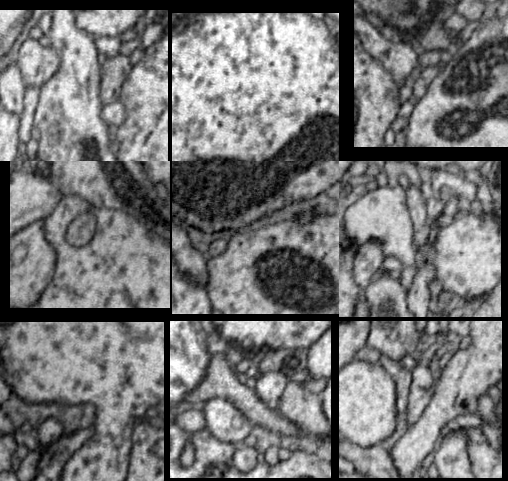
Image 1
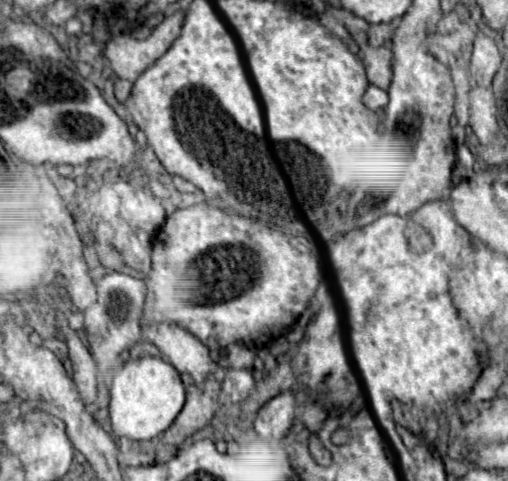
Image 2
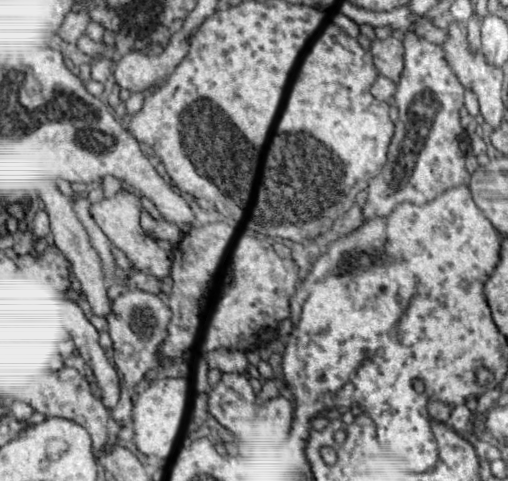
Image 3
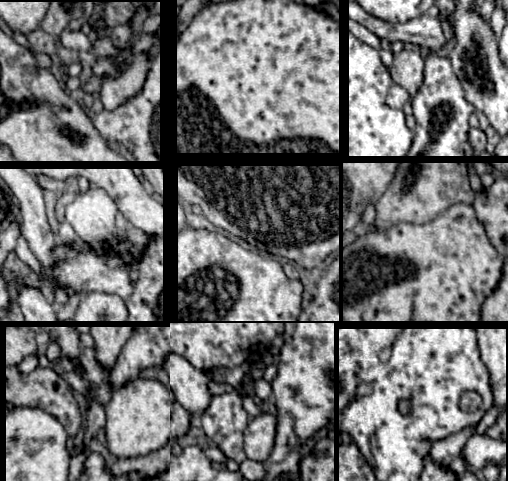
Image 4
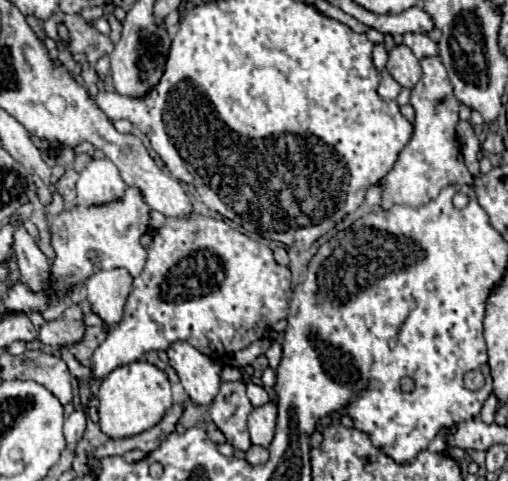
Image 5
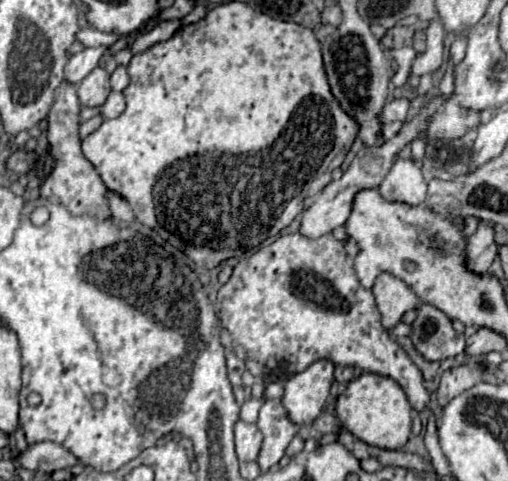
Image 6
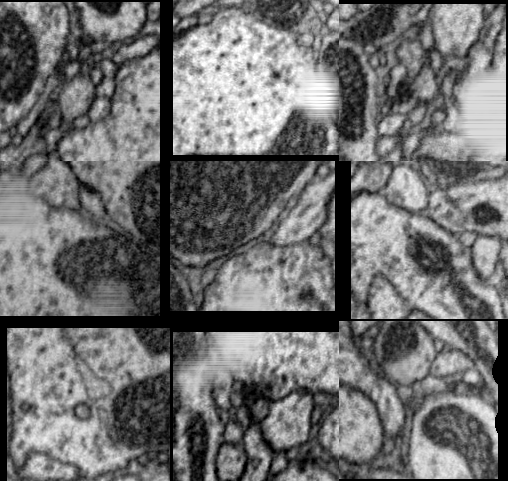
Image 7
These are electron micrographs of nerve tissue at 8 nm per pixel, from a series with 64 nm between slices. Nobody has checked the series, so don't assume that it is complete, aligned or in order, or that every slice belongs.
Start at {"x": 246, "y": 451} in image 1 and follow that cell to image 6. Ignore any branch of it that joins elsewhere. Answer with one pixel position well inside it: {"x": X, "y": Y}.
{"x": 249, "y": 471}

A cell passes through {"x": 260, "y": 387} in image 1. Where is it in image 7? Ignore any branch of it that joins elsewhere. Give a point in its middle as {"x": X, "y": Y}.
{"x": 259, "y": 455}

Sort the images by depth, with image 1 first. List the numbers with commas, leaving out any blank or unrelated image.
1, 2, 3, 4, 5, 6, 7

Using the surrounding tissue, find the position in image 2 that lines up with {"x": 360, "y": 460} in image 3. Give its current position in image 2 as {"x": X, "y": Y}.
{"x": 356, "y": 463}

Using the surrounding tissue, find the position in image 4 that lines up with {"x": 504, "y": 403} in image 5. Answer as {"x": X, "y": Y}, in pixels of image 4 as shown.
{"x": 501, "y": 423}

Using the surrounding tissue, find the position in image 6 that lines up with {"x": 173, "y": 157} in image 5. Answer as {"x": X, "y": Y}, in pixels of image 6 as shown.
{"x": 327, "y": 168}

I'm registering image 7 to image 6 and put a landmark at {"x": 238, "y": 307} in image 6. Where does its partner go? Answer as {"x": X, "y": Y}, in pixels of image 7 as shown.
{"x": 219, "y": 305}

